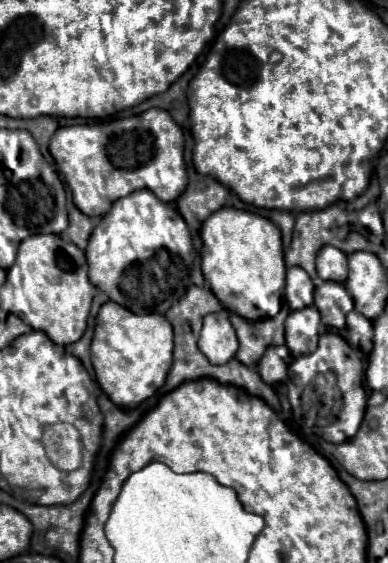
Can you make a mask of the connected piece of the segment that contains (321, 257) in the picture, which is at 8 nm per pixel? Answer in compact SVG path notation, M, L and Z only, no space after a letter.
M324 246L318 252L318 276L322 280L346 282L346 276L348 276L346 254L342 254L342 250L338 250L334 246Z

